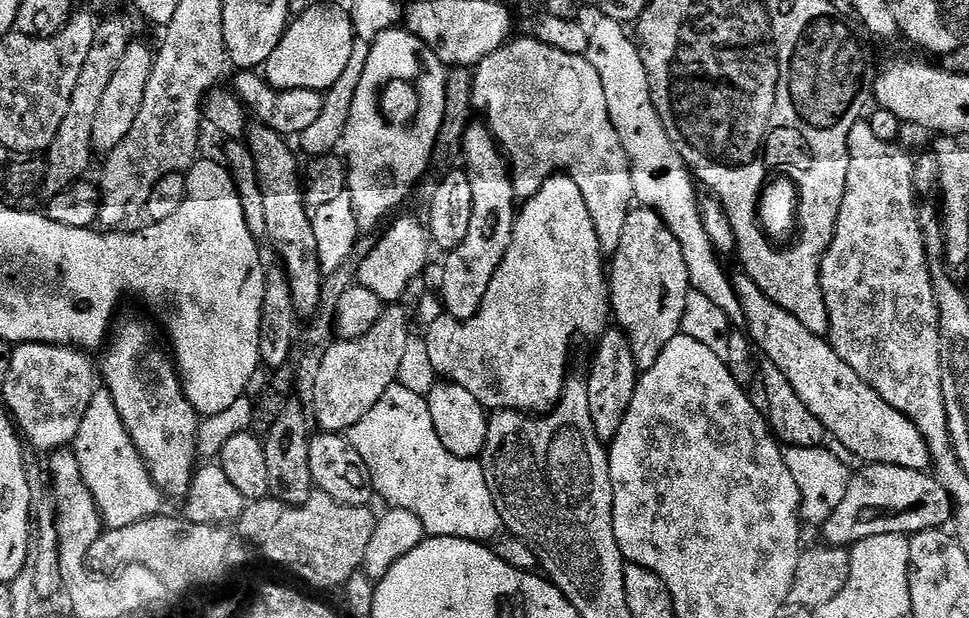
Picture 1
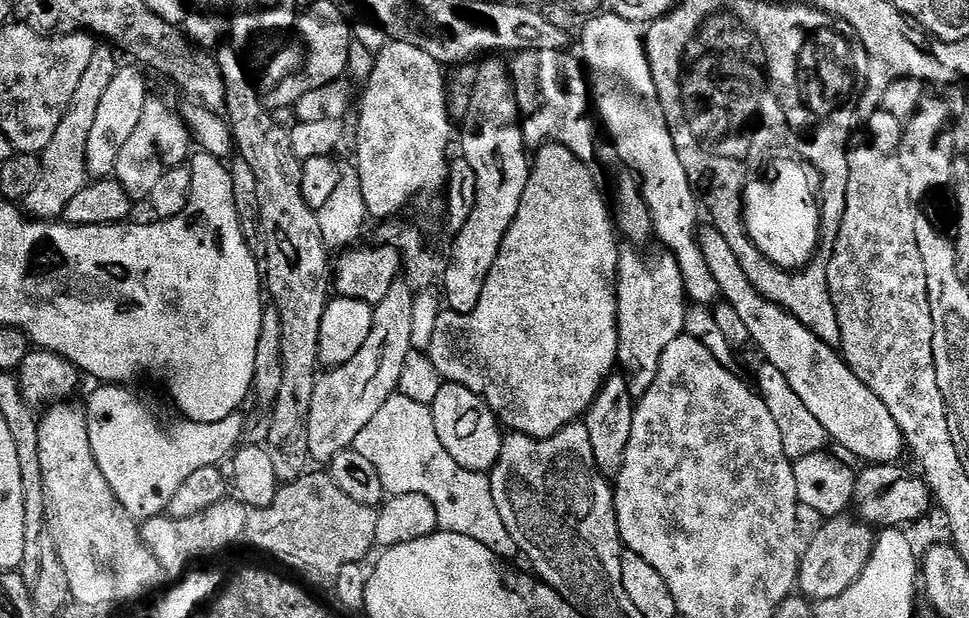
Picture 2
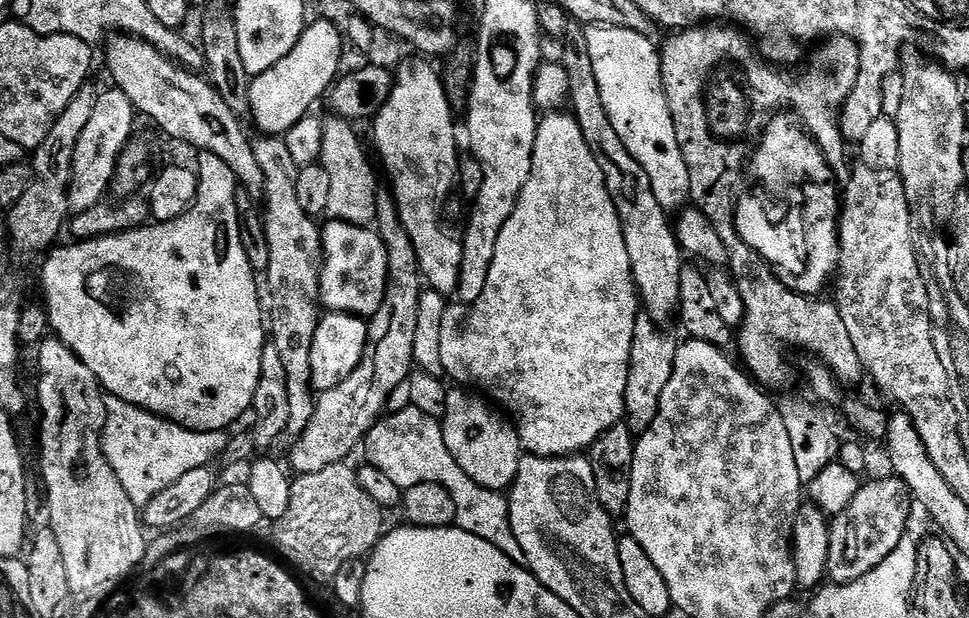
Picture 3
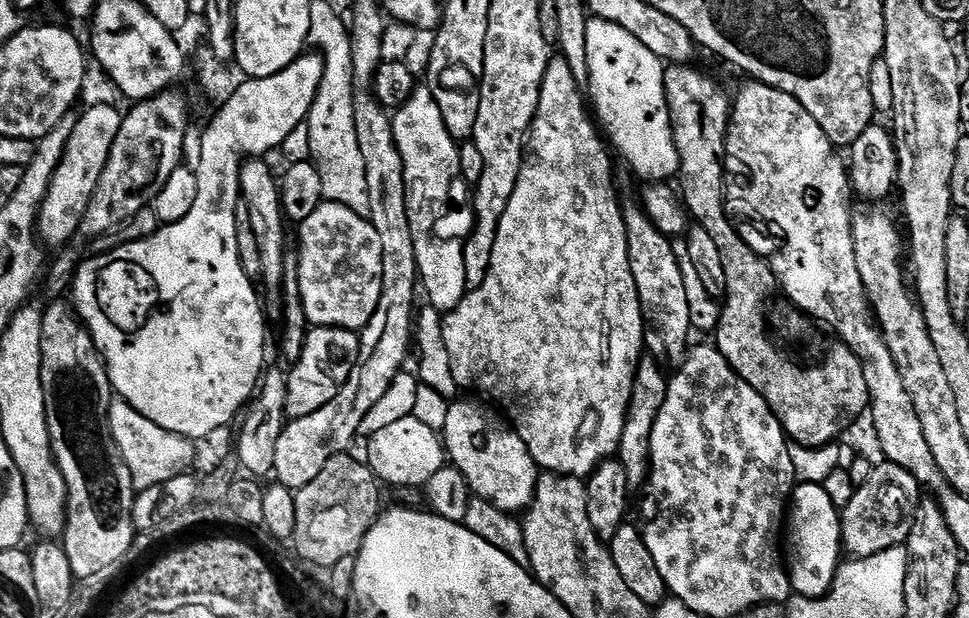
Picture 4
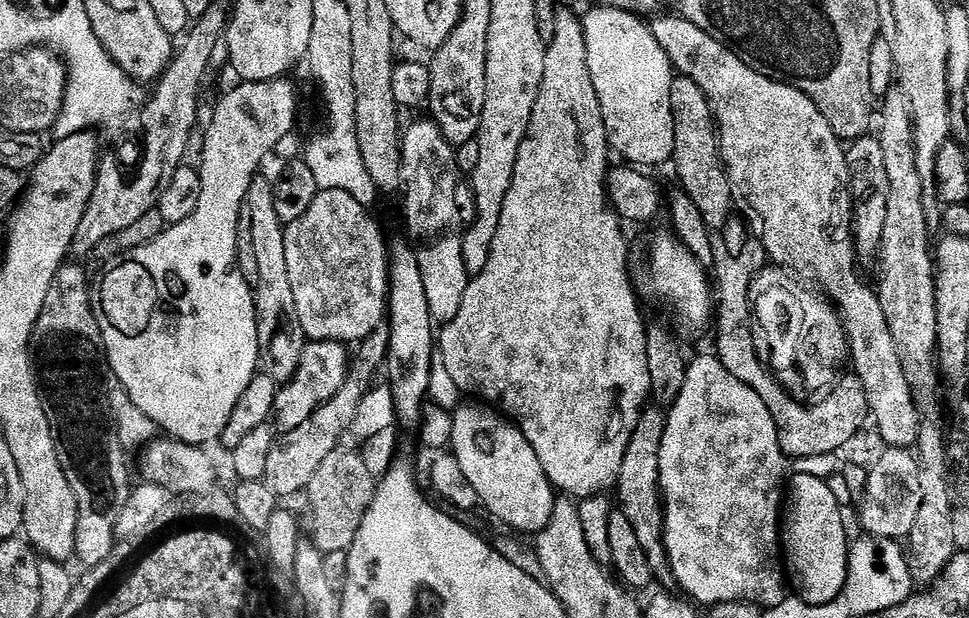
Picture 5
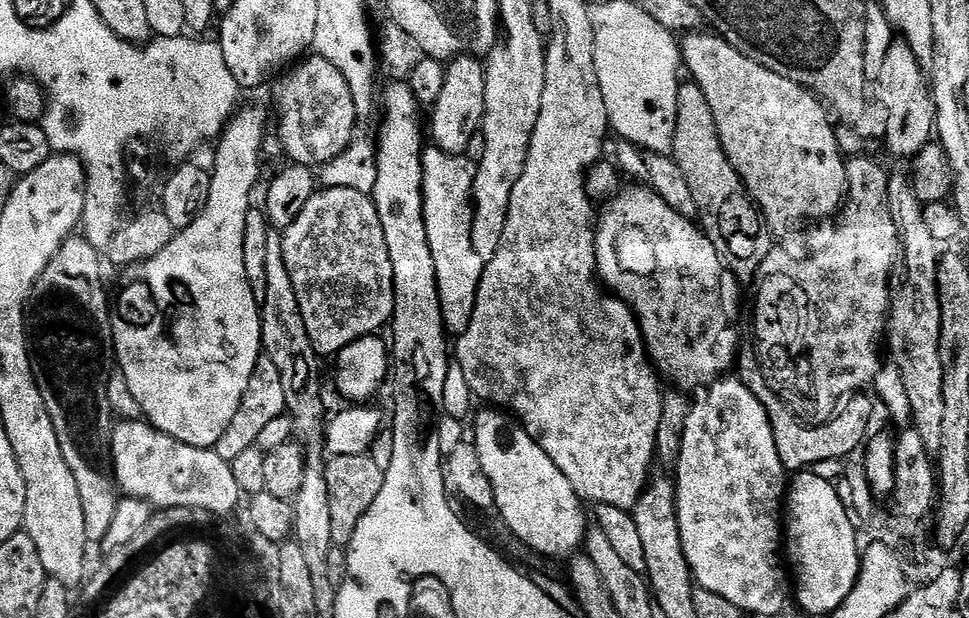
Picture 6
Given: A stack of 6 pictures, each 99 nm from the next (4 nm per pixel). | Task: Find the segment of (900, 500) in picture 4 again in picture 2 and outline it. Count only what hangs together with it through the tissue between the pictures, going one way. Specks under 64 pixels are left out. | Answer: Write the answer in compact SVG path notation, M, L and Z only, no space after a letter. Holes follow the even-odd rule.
M852 514L834 516L821 524L824 525L813 534L809 544L807 541L800 558L798 588L813 602L838 598L842 590L849 588L862 574L877 542L873 529Z

